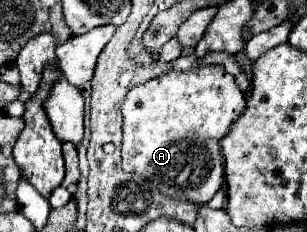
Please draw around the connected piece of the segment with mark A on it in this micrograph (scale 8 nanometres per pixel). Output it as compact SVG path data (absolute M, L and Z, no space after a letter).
M207 65L207 67L199 67L197 71L187 71L187 73L177 73L177 71L171 71L167 75L161 75L157 79L151 79L139 87L133 87L127 97L125 97L125 103L123 103L123 171L125 173L139 173L139 175L145 175L145 179L153 179L159 187L159 191L165 195L165 197L179 197L179 199L185 199L185 201L191 201L195 205L201 205L201 203L207 203L223 185L223 155L221 155L221 145L219 141L225 137L225 133L229 131L231 123L243 113L245 109L245 95L239 91L239 87L235 85L235 79L233 75L225 73L221 65Z

